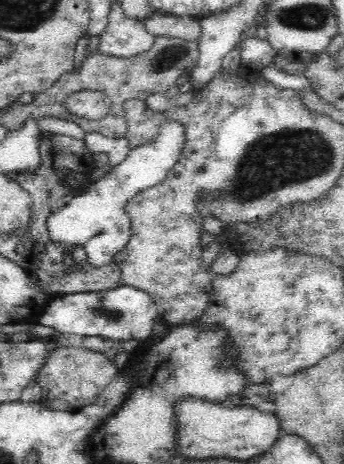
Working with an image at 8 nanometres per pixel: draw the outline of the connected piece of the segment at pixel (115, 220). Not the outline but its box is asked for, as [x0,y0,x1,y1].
[46,118,186,266]

